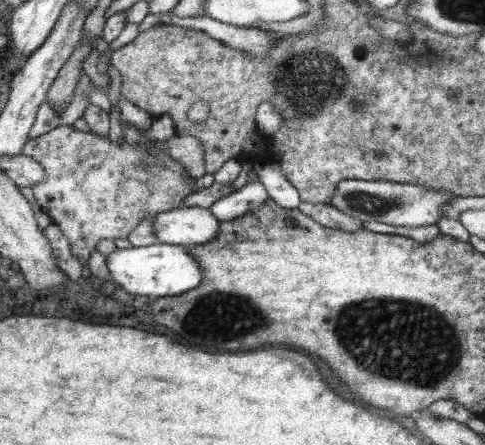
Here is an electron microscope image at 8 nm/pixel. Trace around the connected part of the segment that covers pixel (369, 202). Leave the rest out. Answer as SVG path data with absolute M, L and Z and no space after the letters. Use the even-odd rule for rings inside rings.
M343 180L336 189L330 205L337 207L342 214L357 218L361 222L381 222L404 228L433 226L442 218L444 207L456 197L447 189L427 189L417 184L398 184L387 180Z

